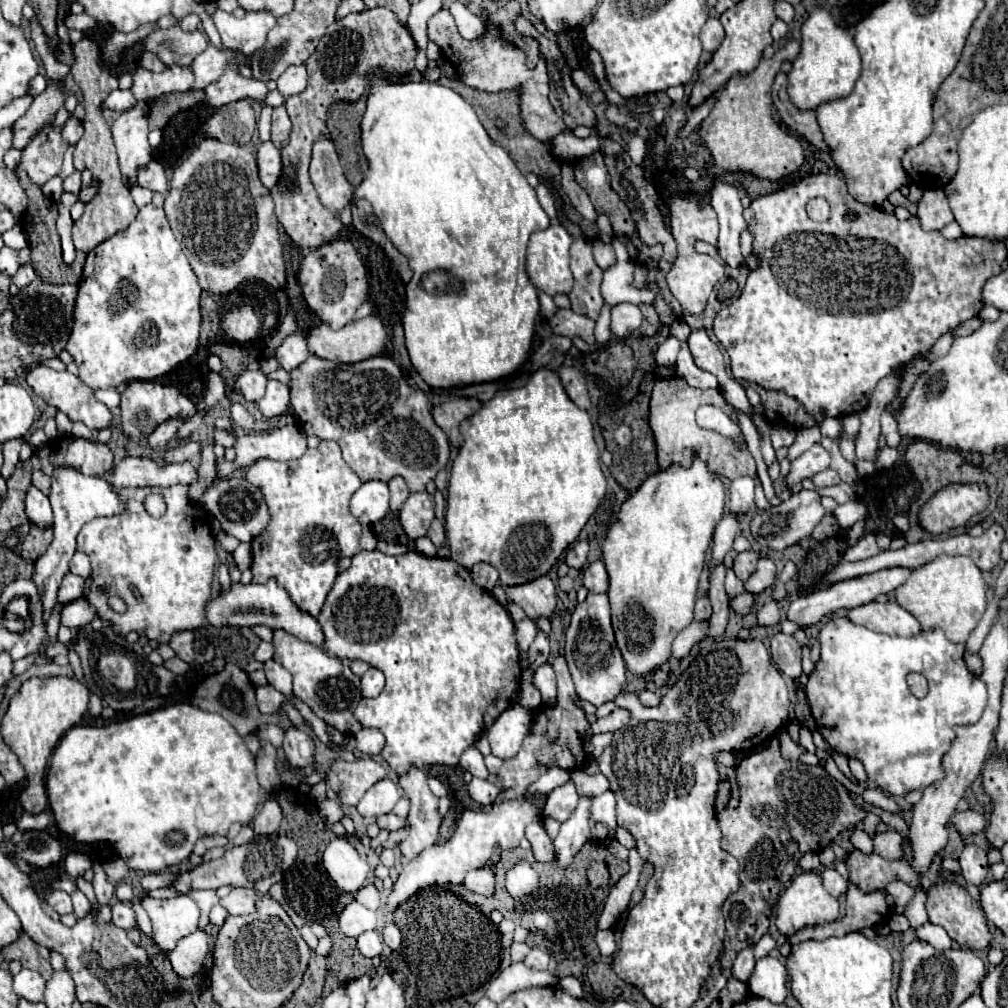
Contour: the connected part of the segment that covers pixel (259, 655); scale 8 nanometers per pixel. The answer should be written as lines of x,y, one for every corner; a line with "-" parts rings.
262,641
258,646
258,649
254,653
254,658
257,661
265,663
266,661
273,658
273,654
274,654
273,644
266,641

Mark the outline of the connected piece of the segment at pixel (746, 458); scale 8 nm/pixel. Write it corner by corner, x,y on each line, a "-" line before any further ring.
672,377
672,379
658,379
652,389
652,399
650,399
650,427
656,437
656,449
658,449
658,463
660,469
668,469
670,465
678,463
682,467
690,467
694,455
698,455
702,461
708,463
708,469
716,473
718,477
726,479
738,479
738,477
752,477
756,485
760,485
758,473
756,473
756,463
748,451
738,451
732,441
726,437
720,437
718,433
706,431
696,425
694,413
700,405
710,403
716,405
724,411
730,413
730,407
726,405
722,393
718,389
694,389
690,387
682,377

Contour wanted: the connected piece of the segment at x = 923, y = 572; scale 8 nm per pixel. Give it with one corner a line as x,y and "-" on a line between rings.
942,555
914,569
908,581
896,589
896,601
920,621
924,631
942,629
952,643
964,643
986,611
986,581
970,557

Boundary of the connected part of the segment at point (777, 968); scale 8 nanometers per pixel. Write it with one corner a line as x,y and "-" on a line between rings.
768,955
756,961
748,989
756,997
768,999
772,1003
782,1003
788,993
786,983
788,983
788,969
784,961

